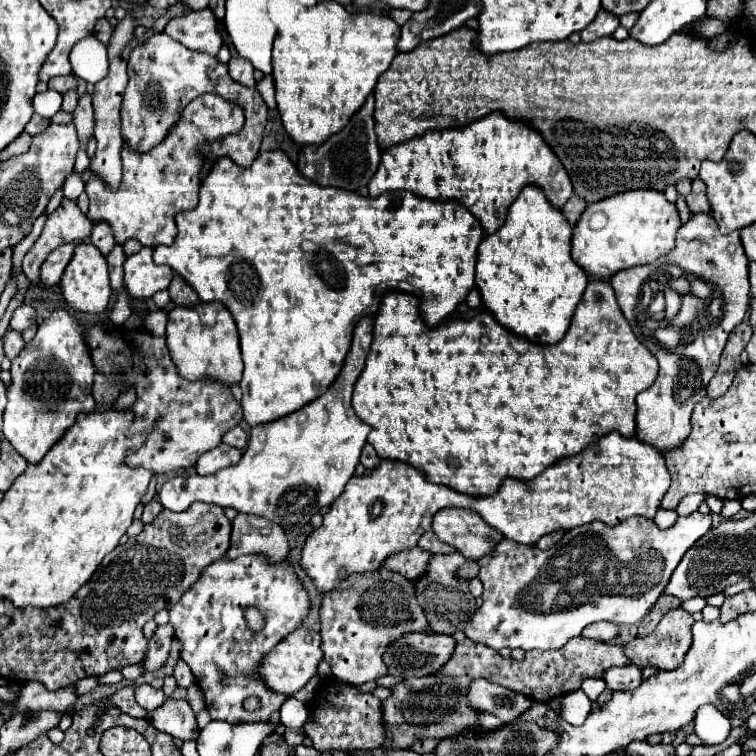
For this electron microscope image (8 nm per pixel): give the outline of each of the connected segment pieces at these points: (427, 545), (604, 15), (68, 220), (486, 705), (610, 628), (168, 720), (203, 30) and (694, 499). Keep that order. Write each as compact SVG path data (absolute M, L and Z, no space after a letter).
M427 531L425 535L421 535L421 539L419 539L419 543L417 545L421 545L425 551L431 551L431 553L453 553L455 549L451 547L451 545L447 545L447 543L441 543L431 531Z
M601 9L597 13L597 17L579 33L581 41L595 41L595 39L599 39L603 35L613 35L617 25L619 25L619 17L613 15L611 11Z
M63 199L61 205L47 217L41 237L23 257L23 271L31 279L31 283L39 283L39 267L53 249L57 249L63 243L89 239L91 229L93 223L89 223L87 215L79 209L77 201Z
M475 679L473 685L469 685L467 701L469 707L481 713L491 713L503 723L509 723L513 717L525 713L531 707L531 699L525 699L525 695L517 695L507 687L489 683L485 679Z
M599 621L599 623L591 623L589 627L585 627L585 631L581 633L583 637L593 637L599 641L609 641L617 637L617 625L607 623L607 621Z
M167 699L161 707L147 713L147 721L171 737L179 737L183 741L197 739L195 713L185 699Z
M209 7L171 19L165 27L165 33L191 51L201 51L209 55L217 55L223 43L217 29L217 19Z
M689 495L689 497L683 497L677 505L677 515L689 515L691 511L697 511L699 503L705 501L705 495Z

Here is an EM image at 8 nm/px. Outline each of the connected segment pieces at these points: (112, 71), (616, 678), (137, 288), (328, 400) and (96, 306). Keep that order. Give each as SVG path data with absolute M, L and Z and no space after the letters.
M127 11L125 19L119 21L119 25L113 31L113 37L107 45L109 51L109 73L105 79L101 79L99 83L95 83L95 93L93 93L93 109L95 109L95 139L97 139L97 151L91 157L91 171L97 173L103 181L107 181L113 189L119 187L121 181L121 147L123 147L123 139L121 139L121 99L123 99L123 91L127 87L127 63L123 63L121 53L125 49L125 45L133 39L135 33L135 17L131 11Z
M637 665L611 667L609 671L605 671L603 679L605 679L607 687L613 689L613 691L629 691L629 689L637 689L637 687L643 683L641 667L637 667Z
M143 247L125 261L125 287L135 299L149 299L153 293L169 287L173 271L165 265L153 263L153 249Z
M365 315L353 331L351 349L341 373L319 399L291 415L253 427L249 445L237 465L211 475L169 479L159 491L159 503L169 511L185 511L195 501L215 503L219 507L233 507L239 513L265 517L283 529L299 529L309 523L313 513L329 507L341 495L355 473L361 449L371 431L351 407L353 385L365 367L371 341L373 317Z
M89 241L77 243L73 259L69 261L59 285L61 285L63 297L69 303L69 307L83 311L83 313L105 311L111 299L111 283L109 283L109 273L107 273L107 261L101 255L101 251L97 251L97 247L93 247L93 243Z

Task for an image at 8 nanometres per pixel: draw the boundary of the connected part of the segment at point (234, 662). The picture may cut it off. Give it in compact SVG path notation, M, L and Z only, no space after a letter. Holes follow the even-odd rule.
M243 555L237 559L217 559L213 561L197 579L197 583L193 587L189 587L189 591L185 591L185 595L169 609L169 623L175 627L175 635L181 643L181 659L185 659L185 663L191 667L197 685L201 687L203 695L205 695L205 705L207 711L211 715L211 719L219 719L219 721L229 721L229 723L265 723L265 719L271 717L271 713L279 711L279 707L285 703L287 695L281 695L277 691L269 691L269 687L265 687L259 667L261 661L265 659L265 655L269 655L269 651L289 633L293 633L295 629L299 629L307 615L311 611L311 601L309 601L309 593L307 589L301 585L299 577L295 575L293 565L289 563L289 559L281 559L277 563L269 563L269 559L265 559L265 555ZM247 607L257 607L263 613L265 625L261 631L251 631L251 627L247 625L245 619L245 609ZM251 695L257 695L261 699L261 711L249 713L243 709L243 701Z

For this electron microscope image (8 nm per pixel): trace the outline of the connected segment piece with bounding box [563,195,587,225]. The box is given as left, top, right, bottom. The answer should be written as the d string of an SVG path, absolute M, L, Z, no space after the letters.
M575 195L563 205L563 213L565 213L565 217L569 219L569 223L571 225L575 225L577 221L579 221L579 217L581 217L581 213L583 213L583 209L585 209L587 205L585 205L585 199L577 199Z

